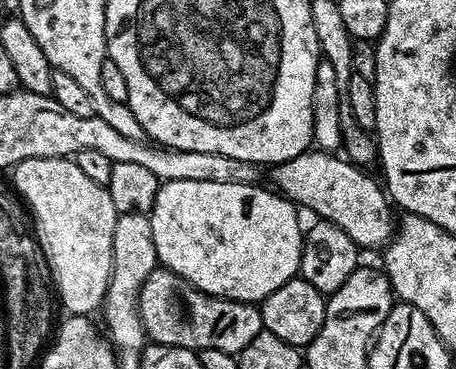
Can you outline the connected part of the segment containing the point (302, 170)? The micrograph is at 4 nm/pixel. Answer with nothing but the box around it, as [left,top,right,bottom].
[271,149,394,248]

